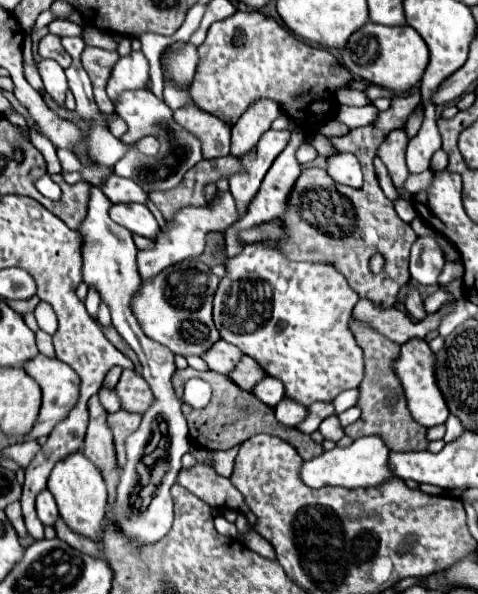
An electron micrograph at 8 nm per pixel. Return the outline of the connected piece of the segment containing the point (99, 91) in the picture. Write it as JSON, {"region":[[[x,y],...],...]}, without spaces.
{"region":[[[86,46],[82,52],[82,66],[92,80],[94,100],[98,104],[98,110],[104,114],[114,114],[114,104],[106,96],[106,82],[108,82],[110,72],[118,58],[120,58],[118,52],[106,52],[106,50],[94,48],[94,46]]]}

